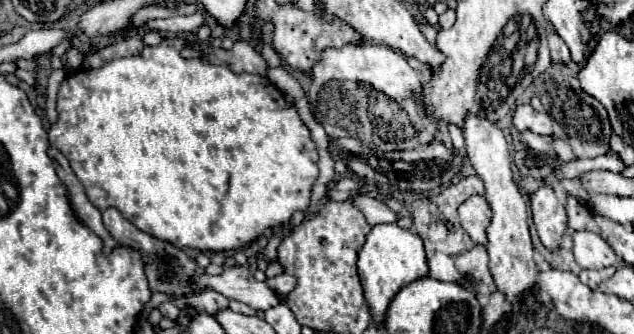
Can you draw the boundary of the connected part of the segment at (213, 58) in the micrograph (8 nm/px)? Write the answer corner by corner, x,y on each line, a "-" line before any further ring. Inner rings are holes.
235,41
233,49
215,49
215,47
205,47
203,49
203,61
207,63
215,63
215,65
225,65
231,67
231,71
235,73
257,73
257,75
265,75
267,71
267,63
265,59
245,41

